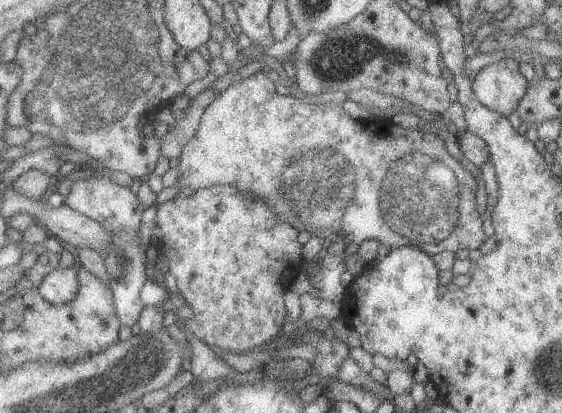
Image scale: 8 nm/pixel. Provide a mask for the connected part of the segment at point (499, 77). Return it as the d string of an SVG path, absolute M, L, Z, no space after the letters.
M513 59L491 62L474 74L472 94L488 110L506 118L516 110L528 83L518 72L519 63Z

